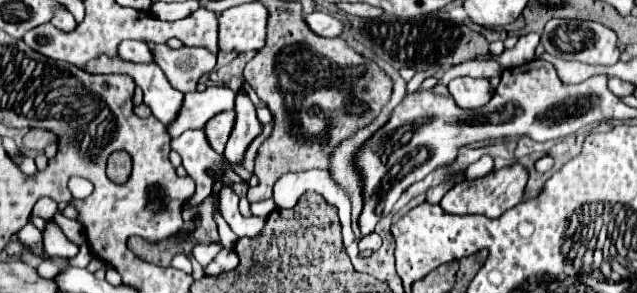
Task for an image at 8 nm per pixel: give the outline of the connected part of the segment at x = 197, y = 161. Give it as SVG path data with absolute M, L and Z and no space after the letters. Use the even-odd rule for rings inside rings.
M187 130L181 136L171 138L171 148L181 156L183 168L197 184L197 192L185 202L185 206L201 204L211 194L215 180L225 178L227 168L239 170L239 166L231 164L223 154L217 154L211 148L203 130ZM209 170L213 170L213 178L209 176Z

